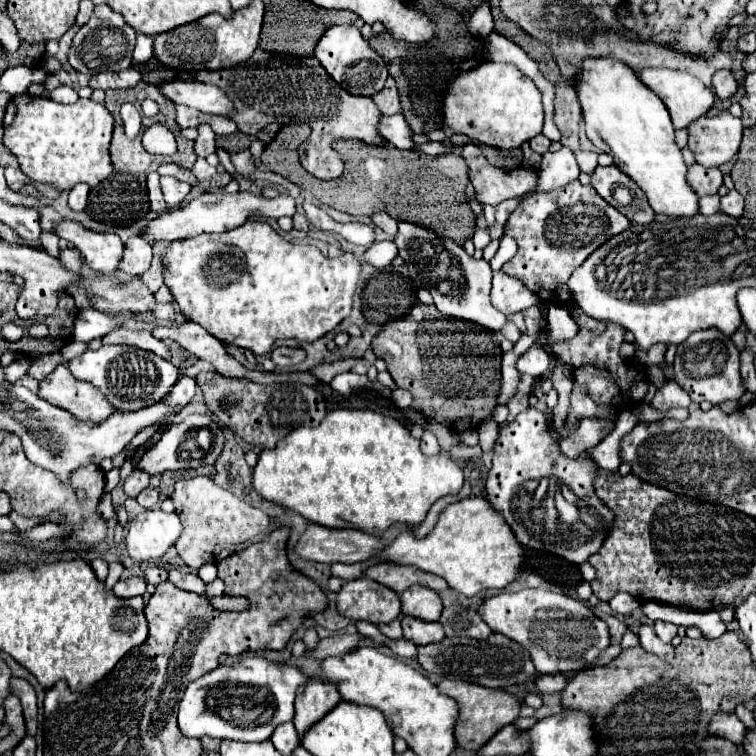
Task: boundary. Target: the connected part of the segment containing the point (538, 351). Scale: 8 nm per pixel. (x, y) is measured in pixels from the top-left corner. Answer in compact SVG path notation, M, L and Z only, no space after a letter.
M530 347L516 363L516 369L520 373L532 375L532 377L542 377L550 367L550 353L544 347Z

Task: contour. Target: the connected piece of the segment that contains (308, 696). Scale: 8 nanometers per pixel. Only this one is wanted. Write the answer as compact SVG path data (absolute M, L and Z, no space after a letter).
M308 679L306 687L302 687L302 691L298 691L296 715L292 719L300 739L314 723L318 723L322 717L326 717L326 713L332 711L340 701L342 699L338 697L338 689L334 685L322 683L316 679Z

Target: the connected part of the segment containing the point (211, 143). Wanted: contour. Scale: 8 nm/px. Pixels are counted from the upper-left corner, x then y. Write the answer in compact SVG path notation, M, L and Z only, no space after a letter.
M210 125L198 127L198 137L194 140L194 151L198 157L206 158L216 150L215 133Z

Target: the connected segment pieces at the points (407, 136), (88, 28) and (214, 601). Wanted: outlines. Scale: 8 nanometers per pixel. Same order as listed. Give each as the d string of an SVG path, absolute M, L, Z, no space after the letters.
M402 113L382 117L378 131L390 145L394 145L398 149L414 149L416 147L416 143L412 141L412 131Z
M102 3L94 9L90 21L76 33L68 53L68 61L76 71L88 75L96 75L104 71L122 71L132 65L134 43L136 43L134 27L130 27L122 15L118 15L106 3Z
M226 595L208 598L212 606L220 611L243 611L249 608L244 597L229 597Z

